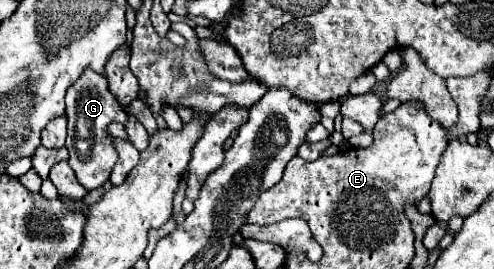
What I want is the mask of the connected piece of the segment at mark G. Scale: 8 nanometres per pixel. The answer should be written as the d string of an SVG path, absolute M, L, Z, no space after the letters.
M84 69L74 85L66 93L66 117L68 117L68 137L66 147L70 151L70 167L78 181L90 191L100 187L110 179L110 171L116 165L114 137L108 133L108 125L114 121L126 121L126 113L120 111L118 101L108 91L108 81L104 75Z

